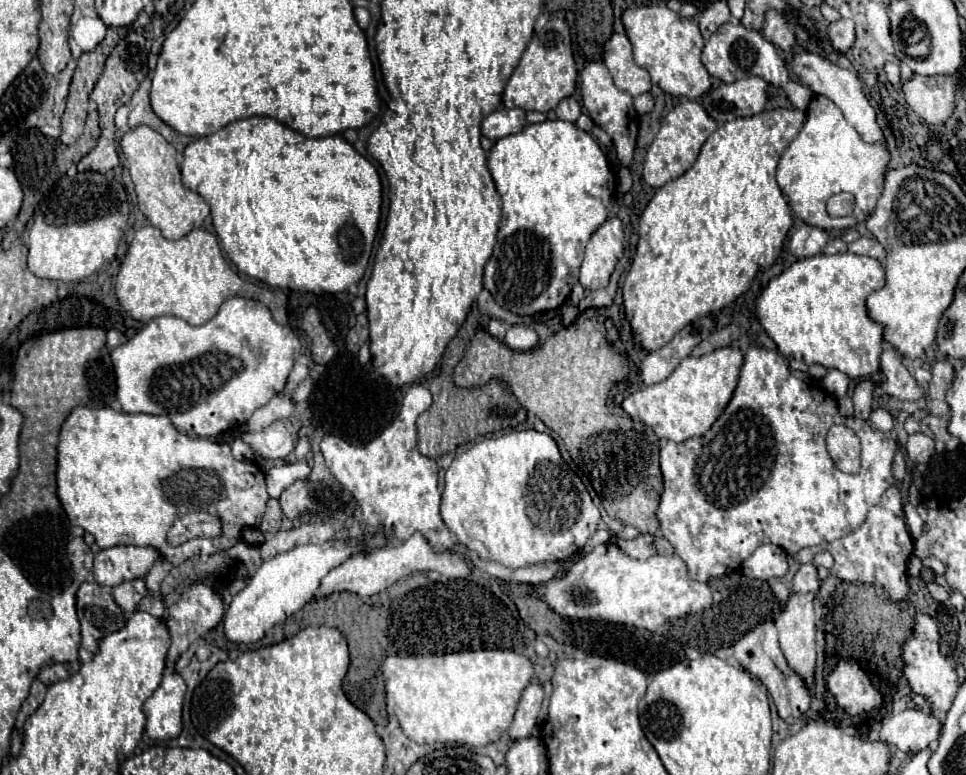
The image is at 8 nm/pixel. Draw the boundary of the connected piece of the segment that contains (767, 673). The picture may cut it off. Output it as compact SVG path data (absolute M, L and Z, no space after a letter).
M764 623L764 625L760 625L760 627L748 631L748 633L734 645L734 659L738 661L738 665L740 665L742 669L746 669L750 675L758 677L758 679L766 685L768 693L772 695L772 699L774 699L774 703L776 703L778 715L780 715L786 723L794 723L798 717L802 717L802 715L806 713L806 709L808 709L808 705L810 705L812 693L806 691L806 687L804 687L800 675L796 675L796 673L788 667L788 663L786 663L786 659L784 659L784 655L782 655L782 651L780 651L780 647L778 647L776 627L774 627L772 623Z

